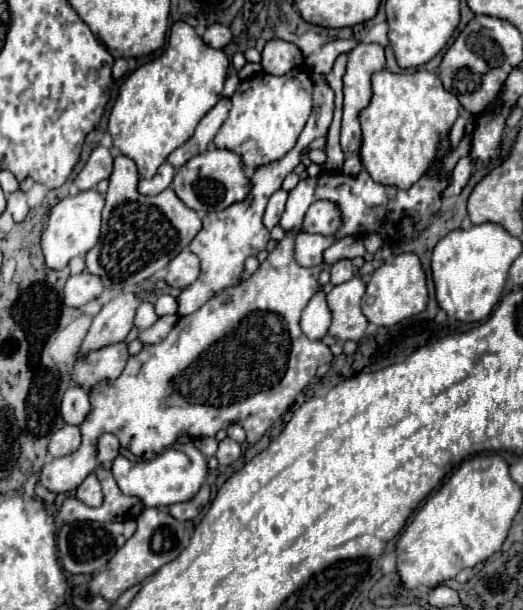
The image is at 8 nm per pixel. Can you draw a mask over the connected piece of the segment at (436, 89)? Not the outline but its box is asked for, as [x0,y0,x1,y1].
[360,72,460,190]

